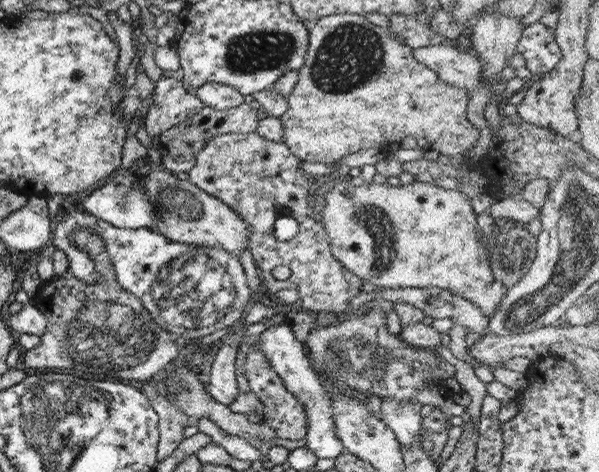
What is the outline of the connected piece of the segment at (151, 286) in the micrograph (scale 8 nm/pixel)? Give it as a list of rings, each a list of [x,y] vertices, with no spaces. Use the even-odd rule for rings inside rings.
[[[73,208],[63,214],[59,222],[54,222],[52,227],[52,237],[50,244],[55,250],[63,252],[67,257],[69,275],[73,279],[85,283],[85,285],[95,285],[97,273],[95,265],[89,259],[89,255],[83,249],[77,249],[69,236],[77,230],[77,227],[89,227],[93,234],[96,234],[103,240],[103,248],[112,262],[112,270],[118,285],[127,294],[135,296],[141,304],[148,310],[152,316],[153,322],[158,324],[162,329],[173,333],[173,340],[182,336],[186,342],[193,340],[194,337],[209,336],[212,332],[221,332],[221,328],[228,328],[233,322],[242,320],[241,314],[247,308],[249,302],[249,293],[251,292],[246,284],[246,276],[242,266],[237,258],[221,249],[213,247],[197,247],[184,243],[175,243],[165,238],[161,234],[151,229],[143,228],[142,230],[121,230],[115,228],[95,218],[89,216],[83,209]]]

